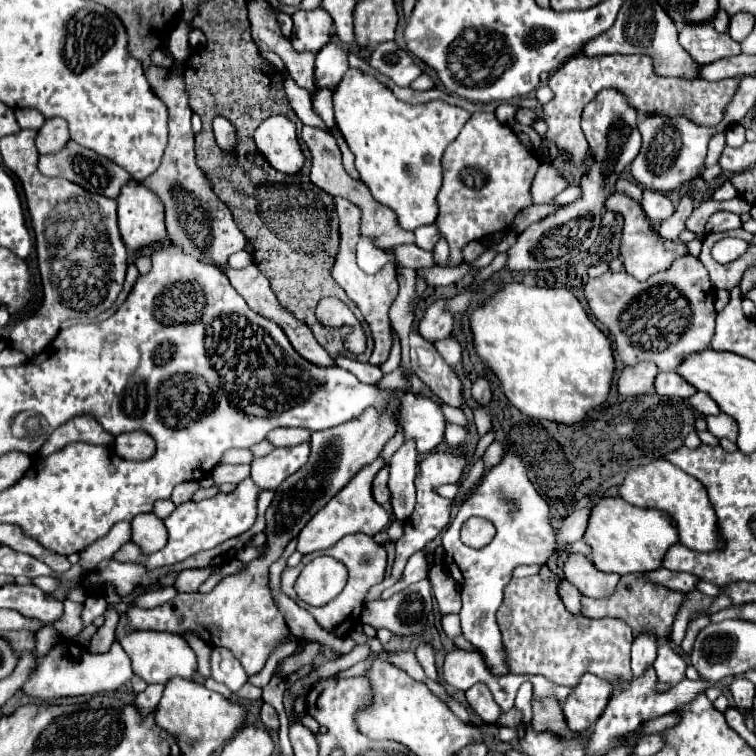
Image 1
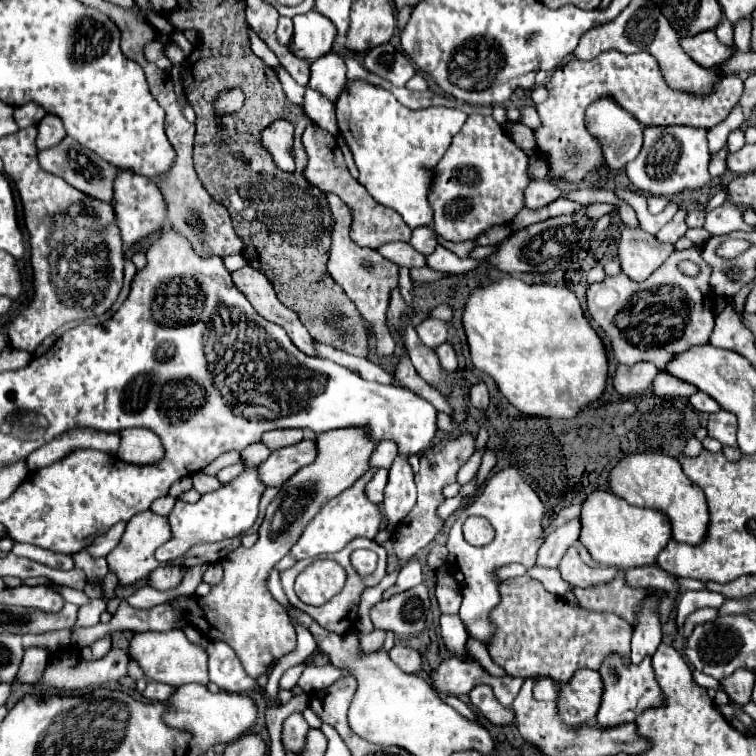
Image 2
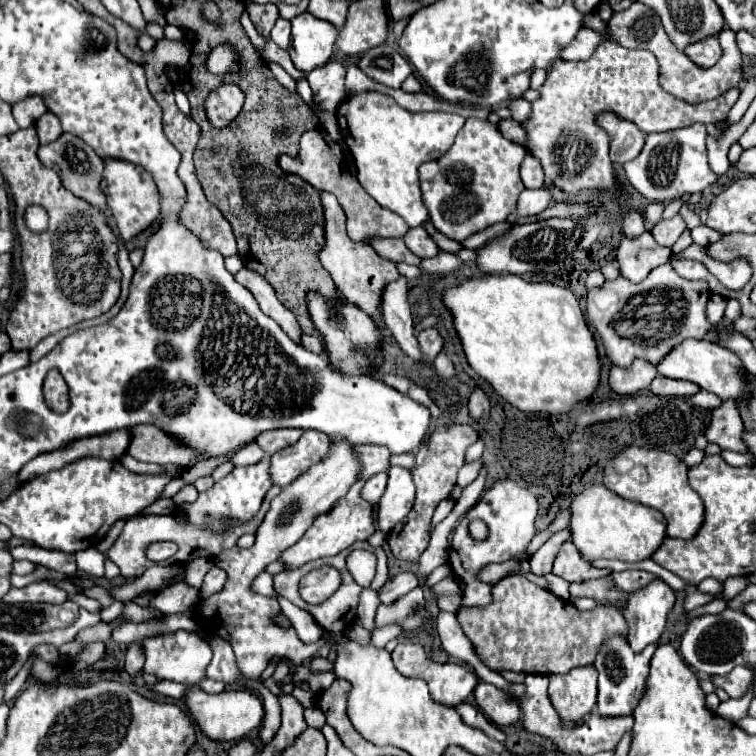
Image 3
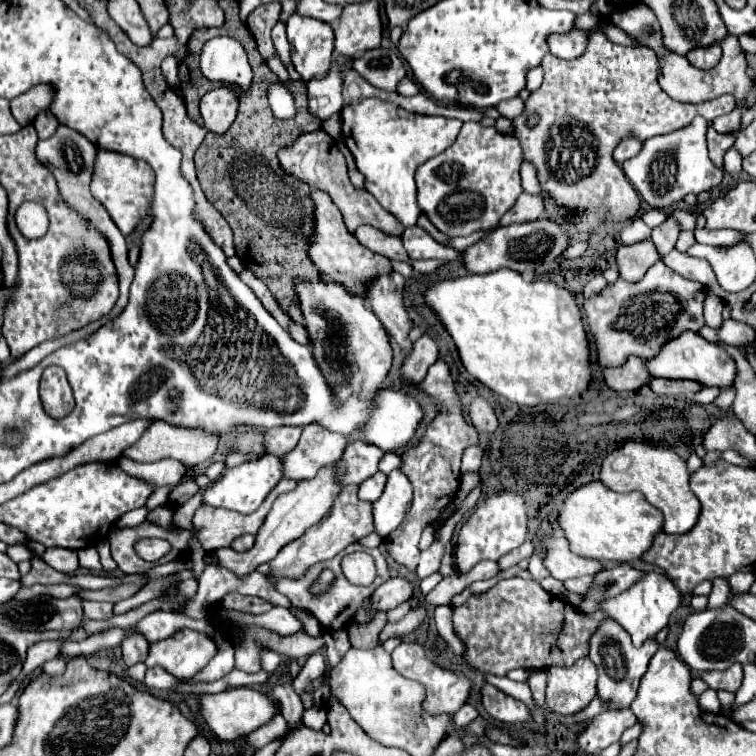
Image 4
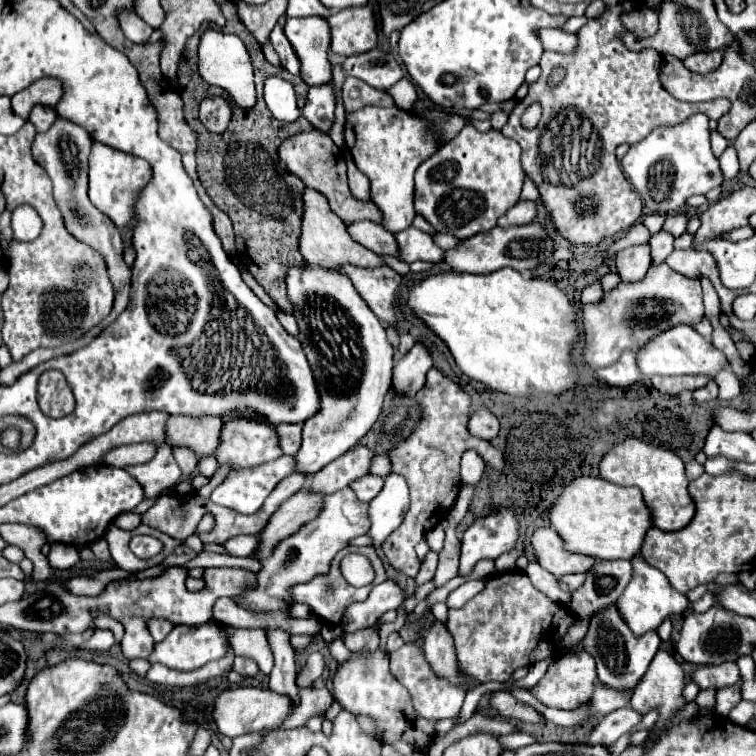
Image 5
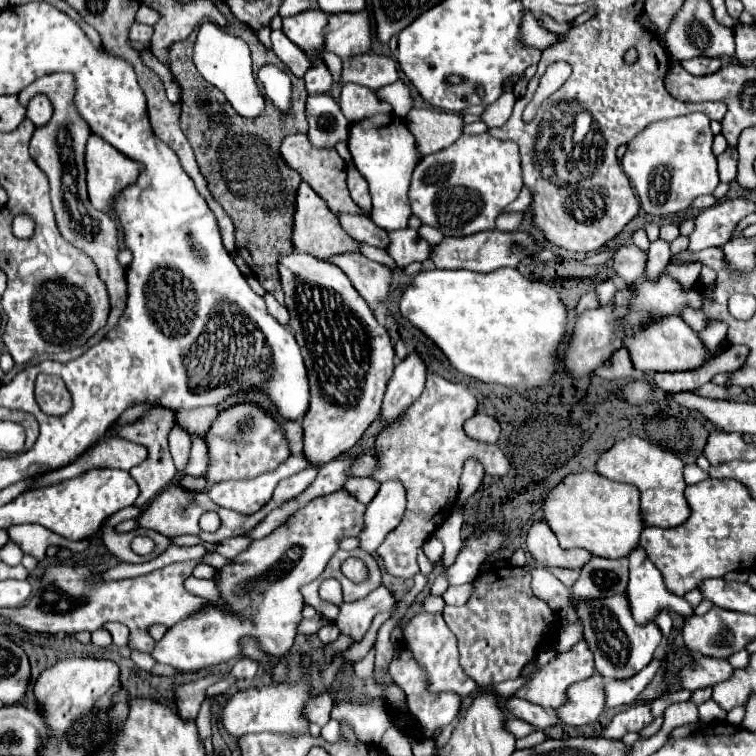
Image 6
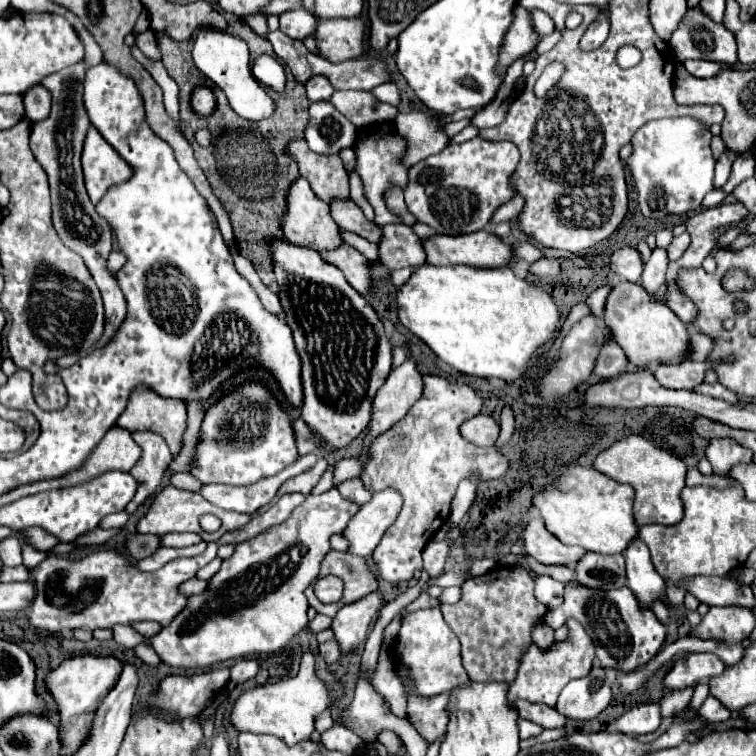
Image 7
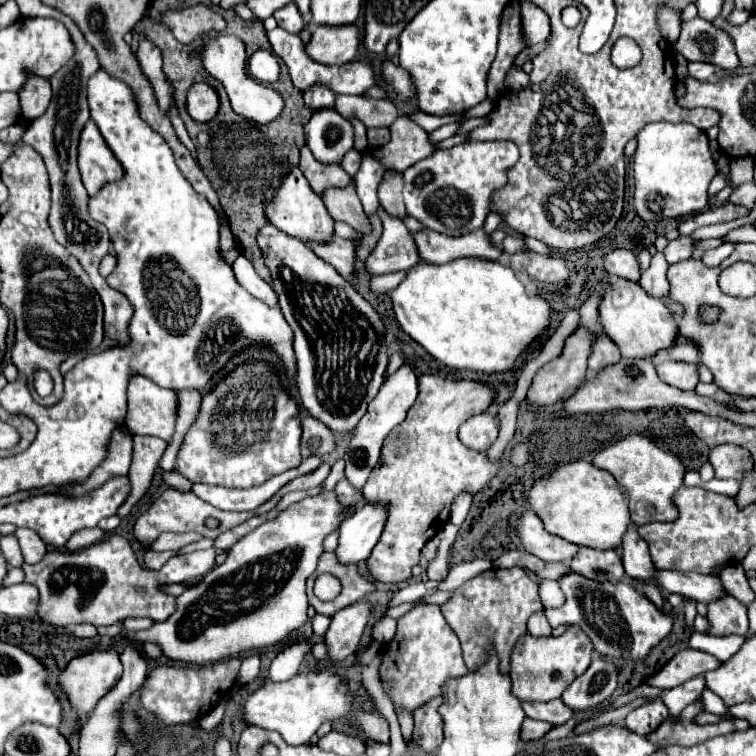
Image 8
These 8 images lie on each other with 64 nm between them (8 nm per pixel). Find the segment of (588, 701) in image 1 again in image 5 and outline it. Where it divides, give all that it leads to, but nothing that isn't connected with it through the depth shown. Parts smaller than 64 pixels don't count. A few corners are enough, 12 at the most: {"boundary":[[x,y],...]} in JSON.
{"boundary":[[556,658],[532,694],[550,708],[576,710],[594,692],[594,658]]}

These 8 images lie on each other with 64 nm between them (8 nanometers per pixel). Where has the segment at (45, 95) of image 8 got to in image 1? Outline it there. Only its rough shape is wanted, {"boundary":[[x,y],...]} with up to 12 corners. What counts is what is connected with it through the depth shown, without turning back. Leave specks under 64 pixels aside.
{"boundary":[[50,118],[38,130],[40,154],[56,154],[70,140],[68,124]]}

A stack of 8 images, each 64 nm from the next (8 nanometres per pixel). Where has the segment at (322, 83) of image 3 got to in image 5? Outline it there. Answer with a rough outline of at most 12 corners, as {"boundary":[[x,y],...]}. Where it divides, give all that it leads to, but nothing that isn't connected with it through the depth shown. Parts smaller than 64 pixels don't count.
{"boundary":[[332,82],[310,86],[304,116],[328,132],[334,122]]}

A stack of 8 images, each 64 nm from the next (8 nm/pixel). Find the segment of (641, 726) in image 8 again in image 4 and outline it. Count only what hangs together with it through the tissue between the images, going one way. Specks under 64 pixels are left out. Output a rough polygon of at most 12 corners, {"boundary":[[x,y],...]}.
{"boundary":[[632,710],[594,716],[576,736],[578,748],[596,754],[636,724]]}

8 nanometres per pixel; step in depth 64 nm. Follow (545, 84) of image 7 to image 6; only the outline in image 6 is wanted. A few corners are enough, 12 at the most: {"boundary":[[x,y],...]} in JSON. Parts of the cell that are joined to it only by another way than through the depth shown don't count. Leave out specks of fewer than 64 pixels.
{"boundary":[[556,62],[542,76],[524,122],[534,120],[536,110],[566,82],[570,66]]}

